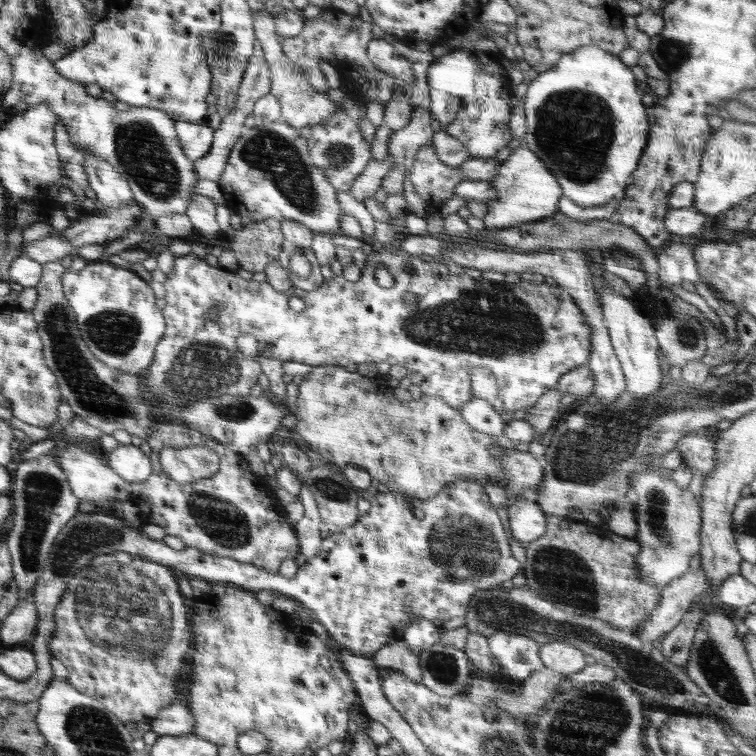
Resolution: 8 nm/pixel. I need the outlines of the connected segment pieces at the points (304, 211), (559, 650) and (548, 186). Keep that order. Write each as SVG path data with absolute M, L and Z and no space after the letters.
M284 120L267 125L257 123L253 127L248 127L230 151L223 175L217 183L224 190L226 206L230 211L240 214L243 225L274 219L280 223L293 221L302 224L315 233L340 234L339 217L343 211L337 202L336 190L312 164L306 139L300 135L298 129L291 127Z
M554 641L541 646L540 659L544 667L556 673L568 675L583 670L586 665L585 653L567 642Z
M524 144L512 151L510 157L502 162L496 179L489 181L497 191L497 198L486 203L489 209L488 215L483 219L486 230L535 223L558 213L557 205L563 196L560 184L536 153Z

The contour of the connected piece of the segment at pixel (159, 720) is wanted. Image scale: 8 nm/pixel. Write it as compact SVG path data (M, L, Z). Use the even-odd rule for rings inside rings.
M188 698L175 701L160 710L159 716L148 722L151 730L160 735L192 735L195 718L189 710Z

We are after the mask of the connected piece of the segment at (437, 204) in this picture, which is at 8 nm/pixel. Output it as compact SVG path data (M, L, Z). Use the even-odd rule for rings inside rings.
M432 139L420 147L407 176L424 200L428 215L439 215L444 204L454 197L456 186L465 179L460 167L444 165L436 155Z

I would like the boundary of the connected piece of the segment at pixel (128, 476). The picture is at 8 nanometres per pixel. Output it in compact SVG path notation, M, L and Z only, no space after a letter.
M119 445L115 450L105 454L108 465L130 484L145 481L151 473L150 457L134 445Z

